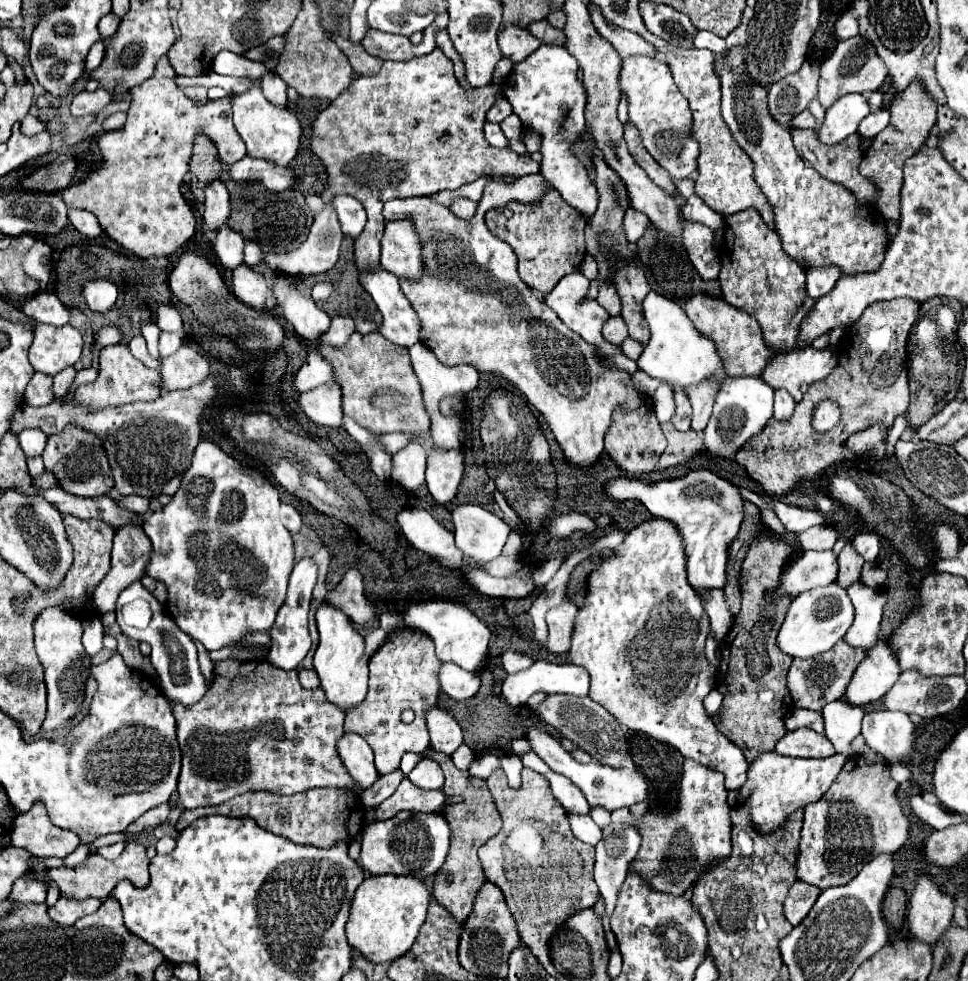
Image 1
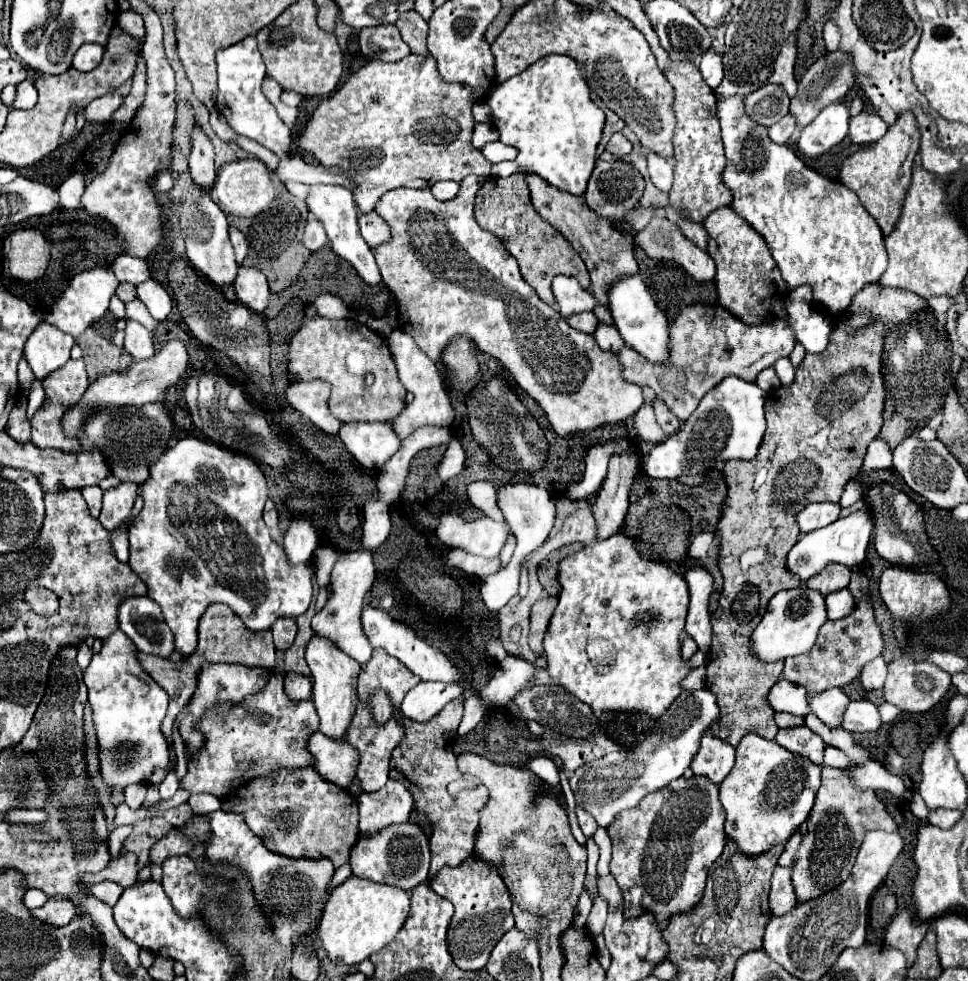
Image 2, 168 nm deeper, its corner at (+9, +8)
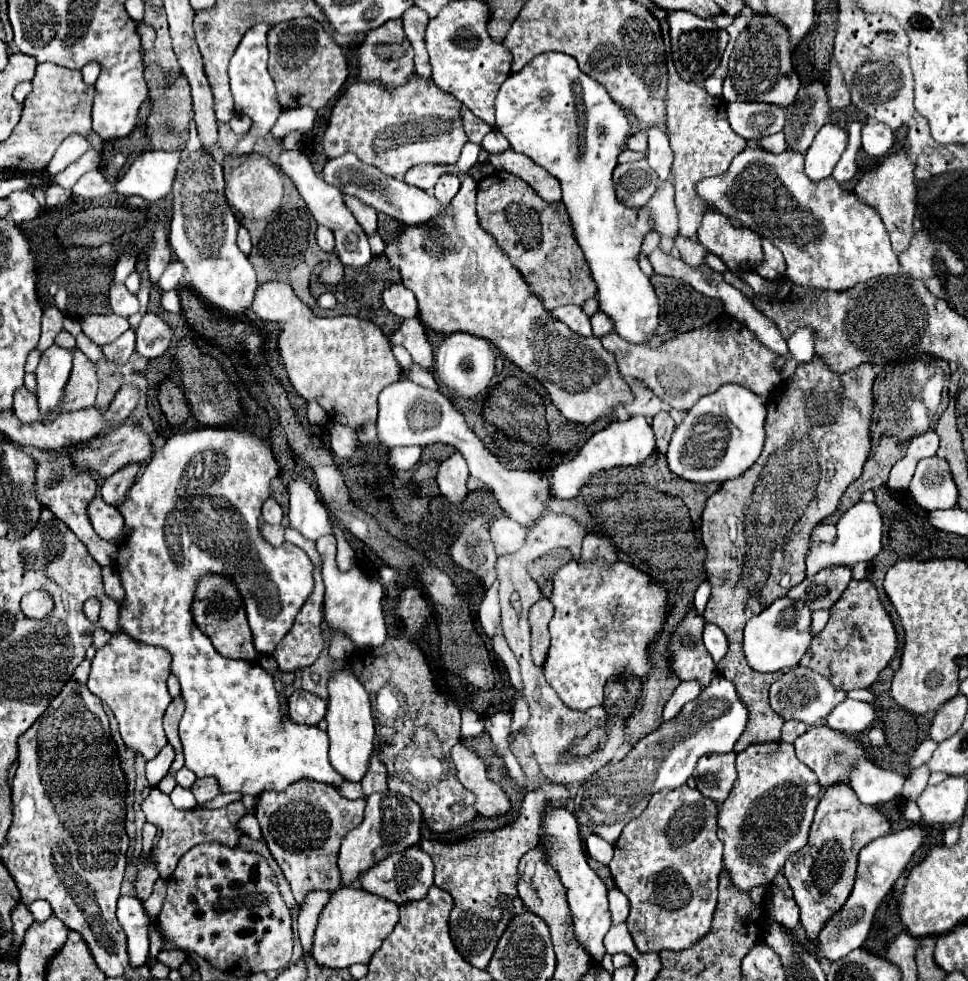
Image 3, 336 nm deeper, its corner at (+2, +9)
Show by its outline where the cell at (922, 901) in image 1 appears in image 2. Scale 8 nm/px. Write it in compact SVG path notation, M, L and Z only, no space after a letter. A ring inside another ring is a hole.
M902 909L898 915L894 915L886 929L886 943L904 951L908 965L912 965L916 959L916 949L924 939L928 927L930 925L916 925L916 921L912 921L912 909Z

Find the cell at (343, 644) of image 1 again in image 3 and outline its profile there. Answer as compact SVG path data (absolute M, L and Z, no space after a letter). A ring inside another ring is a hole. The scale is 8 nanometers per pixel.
M343 666L341 672L335 672L329 680L329 704L327 704L327 734L331 740L329 762L331 766L349 782L361 782L369 770L369 758L373 754L375 740L375 724L371 716L369 694L349 670Z

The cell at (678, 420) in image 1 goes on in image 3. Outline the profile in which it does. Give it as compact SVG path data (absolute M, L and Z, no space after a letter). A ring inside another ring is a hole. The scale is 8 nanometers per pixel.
M659 412L655 418L653 418L653 424L651 424L653 432L655 432L655 448L659 454L665 454L667 452L667 444L671 440L671 434L675 430L675 422L673 418L667 414L667 412Z

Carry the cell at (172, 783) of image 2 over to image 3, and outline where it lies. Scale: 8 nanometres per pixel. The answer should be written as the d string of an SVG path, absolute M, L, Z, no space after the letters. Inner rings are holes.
M175 786L175 788L173 788L171 800L173 800L173 806L175 806L175 808L181 808L181 810L191 810L191 808L197 806L193 792L187 790L187 788L181 788L181 786Z

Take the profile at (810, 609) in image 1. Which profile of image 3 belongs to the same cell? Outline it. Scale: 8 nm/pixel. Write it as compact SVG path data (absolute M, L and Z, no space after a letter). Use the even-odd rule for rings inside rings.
M779 598L759 616L751 618L745 626L743 650L749 666L757 672L779 672L799 664L801 656L811 644L811 610L803 602L791 598Z

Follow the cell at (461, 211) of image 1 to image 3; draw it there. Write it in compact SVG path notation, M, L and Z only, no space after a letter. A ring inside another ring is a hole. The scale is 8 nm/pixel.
M441 176L439 182L435 184L435 196L441 204L449 204L453 200L453 196L457 194L461 186L461 180L457 176Z

